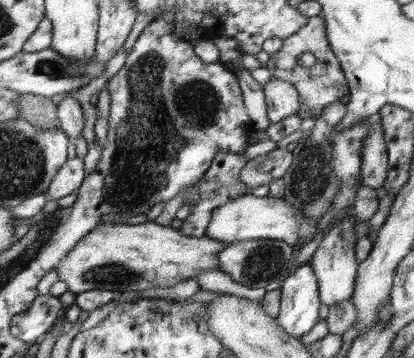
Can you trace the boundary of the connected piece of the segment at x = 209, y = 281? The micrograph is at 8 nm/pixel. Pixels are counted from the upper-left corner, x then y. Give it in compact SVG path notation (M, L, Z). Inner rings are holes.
M221 270L201 272L195 279L199 283L201 290L238 296L251 302L255 301L257 304L261 303L266 295L264 288L251 288L247 287L247 285L241 285L241 283L233 281L229 274Z

